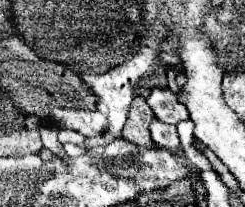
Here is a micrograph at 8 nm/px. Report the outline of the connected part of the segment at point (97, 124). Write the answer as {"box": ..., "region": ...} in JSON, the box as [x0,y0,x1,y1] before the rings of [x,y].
{"box":[52,108,108,138],"region":[[[54,108],[52,110],[52,120],[56,122],[58,128],[70,128],[76,130],[88,138],[100,136],[108,130],[108,120],[100,112],[92,110],[64,110],[64,108]]]}

